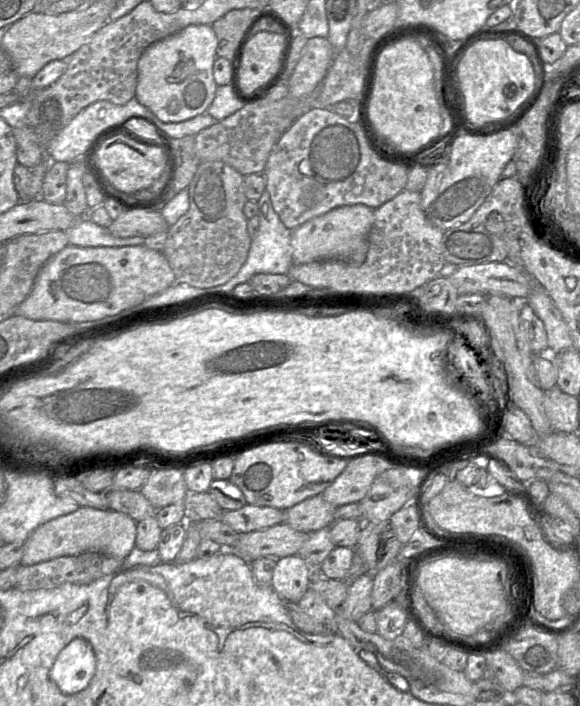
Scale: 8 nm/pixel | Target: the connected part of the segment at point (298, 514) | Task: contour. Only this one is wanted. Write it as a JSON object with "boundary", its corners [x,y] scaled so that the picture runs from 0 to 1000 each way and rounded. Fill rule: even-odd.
{"boundary":[[[545,701],[495,721],[491,741],[524,755],[566,749],[576,741],[579,720],[553,701]]]}

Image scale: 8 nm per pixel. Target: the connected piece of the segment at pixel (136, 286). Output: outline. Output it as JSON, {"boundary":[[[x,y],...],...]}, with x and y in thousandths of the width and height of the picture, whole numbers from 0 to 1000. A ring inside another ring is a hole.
{"boundary":[[[117,347],[69,381],[50,419],[26,446],[53,453],[140,458],[172,453],[231,435],[303,401],[279,357],[248,347],[219,350],[133,350]]]}

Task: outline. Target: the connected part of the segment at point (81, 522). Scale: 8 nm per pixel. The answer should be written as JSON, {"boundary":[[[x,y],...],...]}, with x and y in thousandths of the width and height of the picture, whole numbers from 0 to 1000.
{"boundary":[[[138,717],[129,725],[90,735],[60,749],[40,771],[36,799],[53,802],[107,788],[174,783],[205,795],[233,773],[234,738],[216,727]]]}

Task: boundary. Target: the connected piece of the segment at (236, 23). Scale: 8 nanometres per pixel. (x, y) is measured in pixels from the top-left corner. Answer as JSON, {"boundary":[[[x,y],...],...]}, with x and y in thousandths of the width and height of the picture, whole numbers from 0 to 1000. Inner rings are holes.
{"boundary":[[[402,13],[364,34],[376,58],[374,81],[391,85],[400,82],[402,74],[431,28],[448,13]]]}

